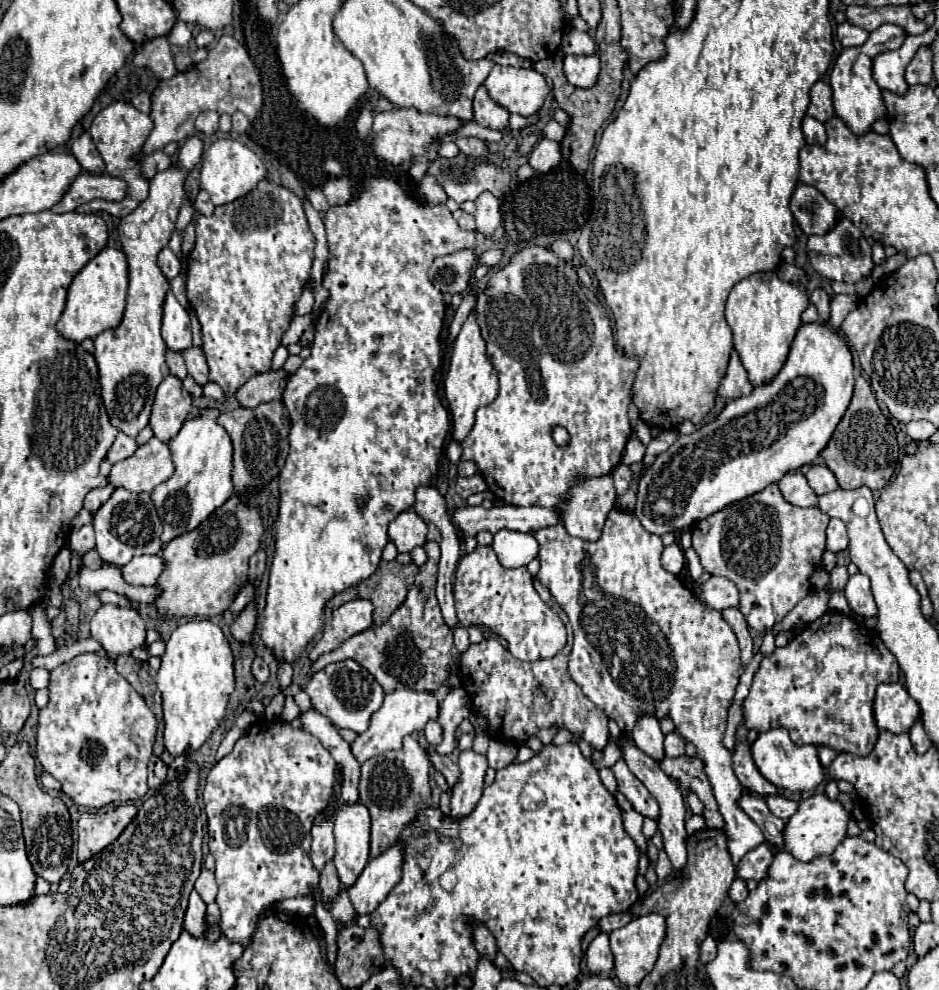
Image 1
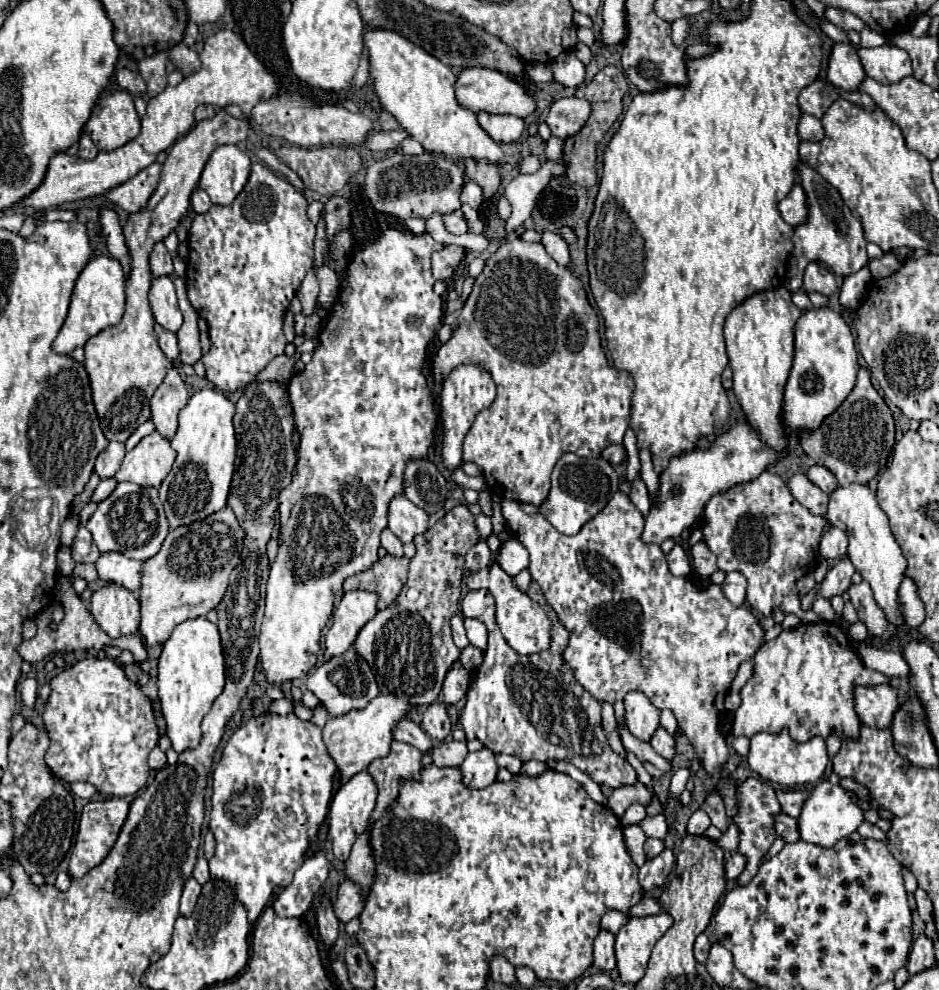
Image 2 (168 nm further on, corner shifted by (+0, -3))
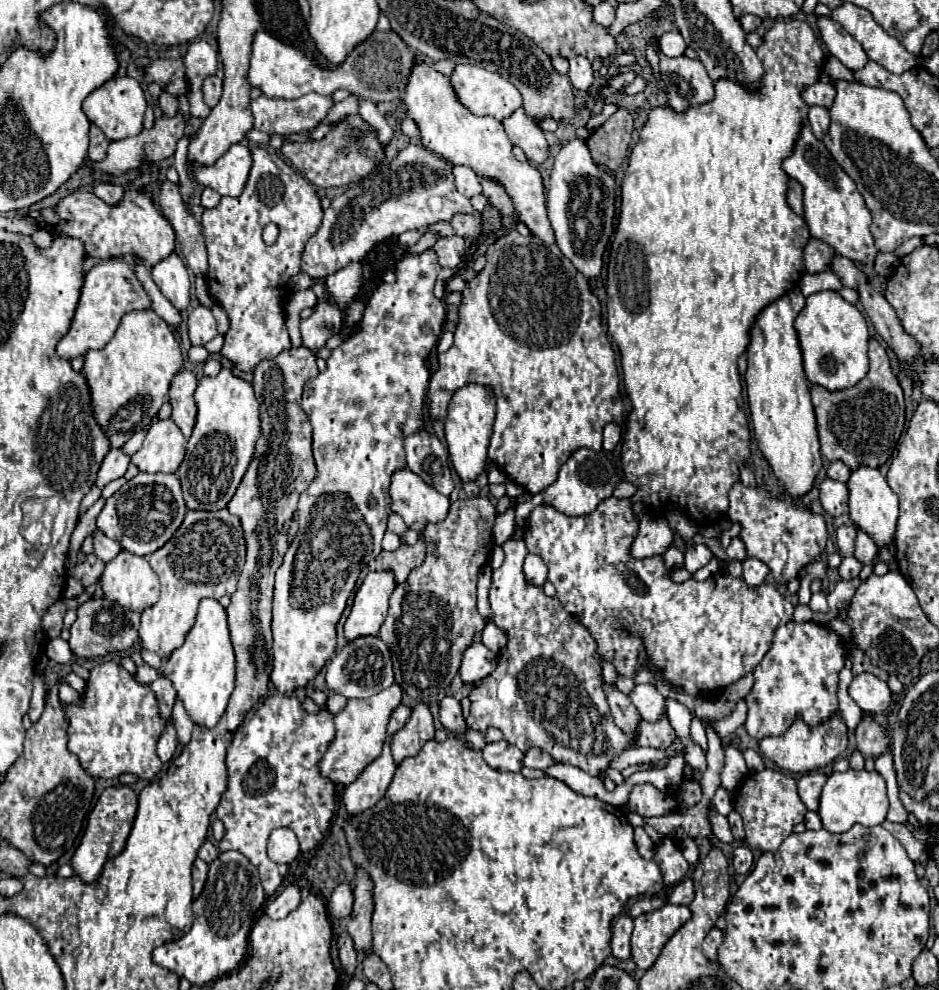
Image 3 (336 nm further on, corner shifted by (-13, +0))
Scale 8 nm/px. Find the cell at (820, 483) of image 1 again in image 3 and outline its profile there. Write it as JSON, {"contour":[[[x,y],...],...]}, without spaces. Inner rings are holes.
{"contour":[[[831,462],[827,468],[827,476],[837,482],[847,482],[851,476],[851,470],[843,462]]]}

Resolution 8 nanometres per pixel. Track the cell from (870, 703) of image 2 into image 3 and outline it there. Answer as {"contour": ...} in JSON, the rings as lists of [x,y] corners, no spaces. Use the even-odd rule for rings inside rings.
{"contour":[[[863,672],[853,678],[849,686],[849,696],[863,712],[869,714],[885,714],[893,704],[893,694],[887,682],[879,680],[875,674],[869,672]]]}

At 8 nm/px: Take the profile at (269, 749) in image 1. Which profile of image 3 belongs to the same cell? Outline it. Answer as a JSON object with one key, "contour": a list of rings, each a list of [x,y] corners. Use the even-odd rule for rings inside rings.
{"contour":[[[277,694],[277,696],[267,698],[265,704],[255,712],[255,716],[253,716],[247,724],[243,724],[243,726],[237,728],[235,738],[233,738],[229,750],[227,750],[229,782],[227,782],[225,794],[221,796],[221,802],[219,802],[219,806],[217,806],[217,818],[225,824],[225,836],[223,836],[223,840],[219,842],[219,852],[239,850],[245,858],[249,858],[249,862],[259,870],[259,878],[261,878],[261,884],[263,884],[263,890],[265,890],[267,896],[273,896],[273,894],[279,890],[279,886],[283,884],[283,878],[285,878],[285,874],[287,874],[287,870],[289,870],[289,864],[275,864],[273,860],[269,860],[269,856],[267,856],[267,838],[269,838],[269,834],[271,834],[273,830],[277,830],[277,828],[291,828],[291,830],[297,834],[301,852],[309,852],[309,850],[313,850],[315,846],[321,844],[321,840],[323,840],[323,836],[325,836],[323,828],[329,828],[329,824],[331,824],[333,810],[335,810],[335,786],[333,786],[333,782],[327,782],[327,778],[323,778],[323,774],[319,774],[319,758],[323,758],[323,754],[327,752],[327,746],[329,746],[333,740],[335,740],[335,724],[333,724],[333,716],[331,716],[327,710],[321,710],[321,712],[317,712],[317,714],[307,714],[307,712],[301,708],[301,702],[299,702],[297,698],[293,698],[293,696],[279,696],[279,694]]]}

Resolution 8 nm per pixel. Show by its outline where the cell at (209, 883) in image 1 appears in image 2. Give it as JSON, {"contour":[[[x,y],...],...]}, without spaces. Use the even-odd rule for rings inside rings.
{"contour":[[[200,855],[198,857],[198,861],[196,861],[196,867],[194,867],[194,879],[200,883],[200,885],[204,885],[208,879],[210,879],[210,871],[208,871],[208,861],[204,859],[204,855]]]}

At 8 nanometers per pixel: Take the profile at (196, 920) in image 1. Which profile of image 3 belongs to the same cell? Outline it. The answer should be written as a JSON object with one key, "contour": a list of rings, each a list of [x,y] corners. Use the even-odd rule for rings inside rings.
{"contour":[[[197,858],[193,864],[193,898],[197,898],[201,894],[205,880],[207,880],[207,870],[209,870],[209,866]]]}

